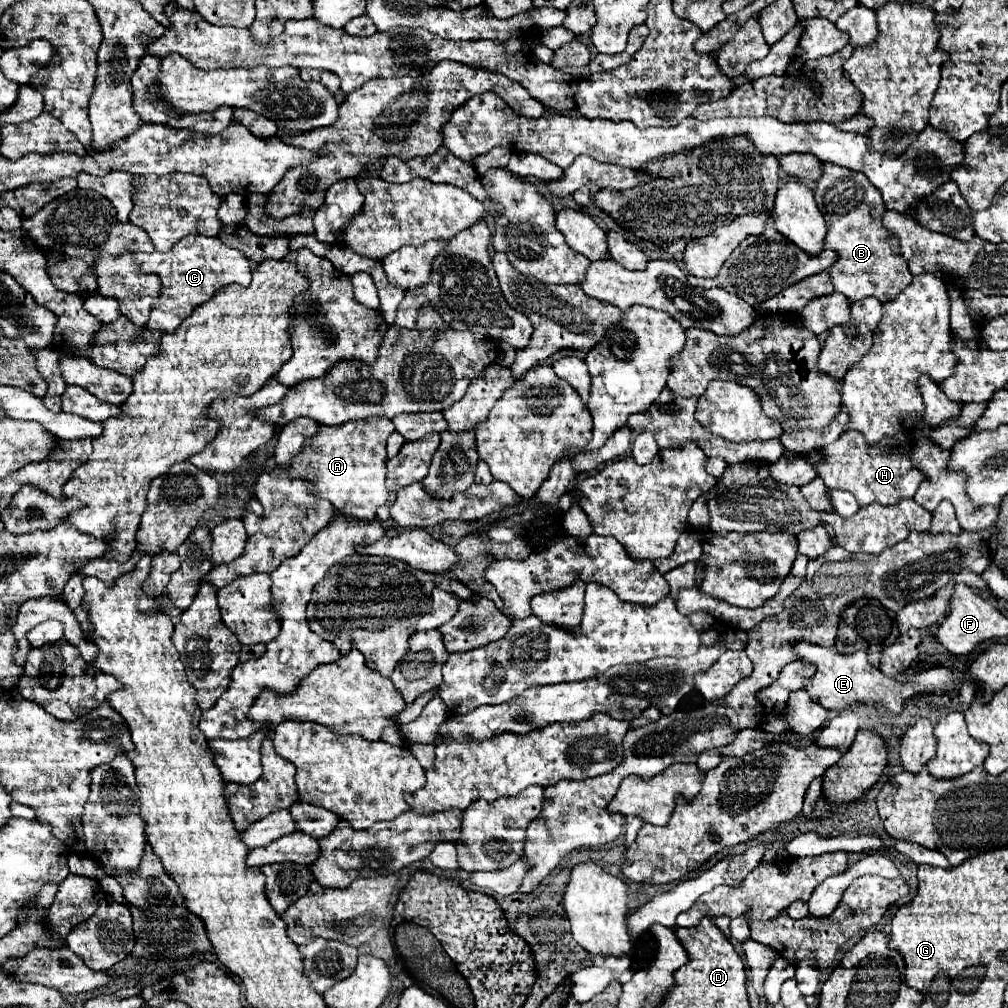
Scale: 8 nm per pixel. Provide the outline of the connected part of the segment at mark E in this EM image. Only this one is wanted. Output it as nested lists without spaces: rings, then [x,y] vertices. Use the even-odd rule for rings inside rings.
[[[795,643],[795,649],[799,651],[803,661],[817,665],[817,673],[815,673],[815,677],[807,679],[805,691],[811,695],[811,699],[815,703],[819,703],[831,711],[839,711],[839,709],[847,709],[851,705],[863,703],[863,705],[875,707],[877,711],[881,711],[889,717],[895,717],[903,711],[905,699],[909,699],[911,695],[923,691],[923,689],[929,689],[929,691],[953,689],[963,683],[957,679],[957,673],[947,667],[931,667],[931,669],[915,673],[909,683],[899,683],[891,677],[885,677],[877,667],[873,667],[867,661],[865,651],[857,651],[853,655],[841,655],[833,647],[827,649],[827,647],[819,647],[819,645],[811,645],[811,643]]]

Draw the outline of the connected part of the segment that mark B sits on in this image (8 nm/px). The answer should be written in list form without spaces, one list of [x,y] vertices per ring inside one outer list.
[[[823,163],[823,173],[817,179],[815,201],[829,229],[825,247],[839,251],[839,263],[829,271],[835,291],[843,293],[849,301],[877,297],[885,303],[895,299],[911,283],[913,275],[899,253],[899,239],[883,227],[883,213],[887,207],[871,181],[863,173]]]

